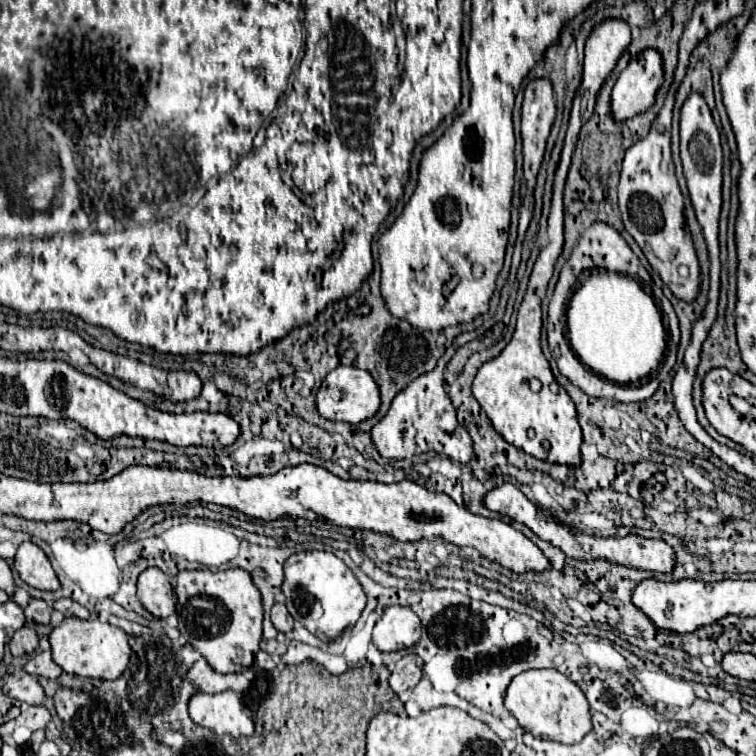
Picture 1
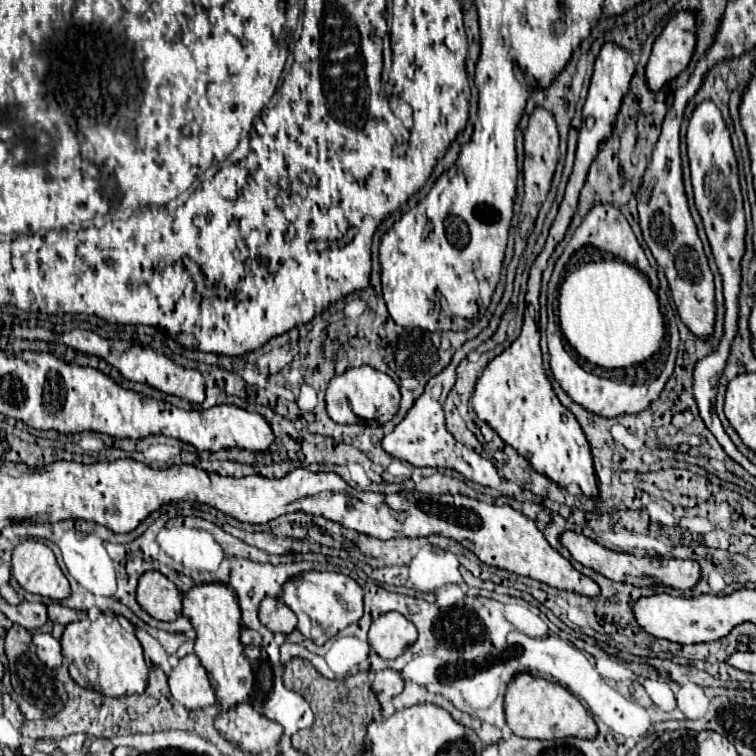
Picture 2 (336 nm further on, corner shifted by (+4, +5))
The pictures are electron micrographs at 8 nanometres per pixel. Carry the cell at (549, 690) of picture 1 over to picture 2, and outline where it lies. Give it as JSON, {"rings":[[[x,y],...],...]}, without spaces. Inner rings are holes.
{"rings":[[[518,674],[510,680],[504,696],[504,712],[510,730],[522,738],[548,740],[548,738],[576,736],[590,740],[598,732],[594,718],[588,714],[588,710],[580,704],[576,696],[572,696],[564,686],[556,682],[534,678],[530,674]]]}

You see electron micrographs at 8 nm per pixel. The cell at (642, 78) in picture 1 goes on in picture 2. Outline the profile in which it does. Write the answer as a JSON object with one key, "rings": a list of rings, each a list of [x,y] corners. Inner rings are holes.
{"rings":[[[678,12],[662,30],[662,34],[656,38],[654,46],[652,46],[652,54],[648,58],[646,64],[646,84],[650,86],[650,90],[658,92],[662,90],[662,86],[670,80],[674,80],[690,62],[690,56],[694,52],[694,44],[696,44],[696,22],[694,22],[694,14],[692,12]]]}

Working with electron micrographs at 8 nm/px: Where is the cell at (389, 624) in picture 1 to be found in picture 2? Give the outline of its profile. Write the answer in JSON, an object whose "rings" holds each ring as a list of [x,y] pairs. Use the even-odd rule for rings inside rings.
{"rings":[[[382,614],[382,618],[372,622],[368,642],[378,656],[398,658],[416,642],[416,626],[402,614]]]}

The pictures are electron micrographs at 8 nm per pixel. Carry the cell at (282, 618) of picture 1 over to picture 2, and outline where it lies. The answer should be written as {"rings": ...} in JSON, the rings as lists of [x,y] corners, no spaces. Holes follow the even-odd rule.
{"rings":[[[264,598],[260,604],[260,622],[272,632],[290,634],[296,628],[294,612],[280,598]]]}

